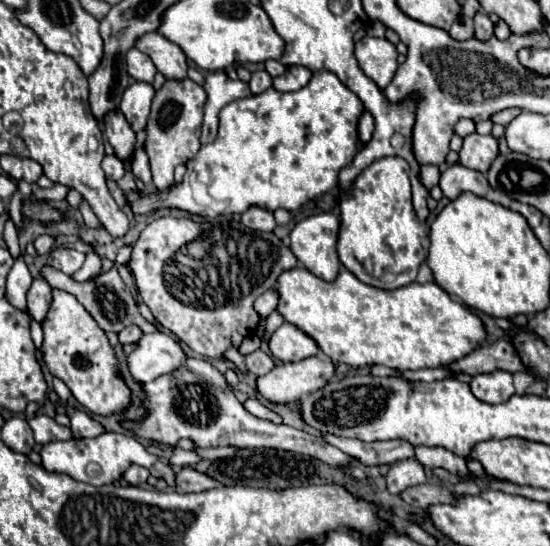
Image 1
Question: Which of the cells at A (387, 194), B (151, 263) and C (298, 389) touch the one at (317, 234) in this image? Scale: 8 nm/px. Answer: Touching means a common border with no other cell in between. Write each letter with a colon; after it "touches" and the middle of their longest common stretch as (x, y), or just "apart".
A: touches (337, 241)
B: touches (293, 253)
C: apart

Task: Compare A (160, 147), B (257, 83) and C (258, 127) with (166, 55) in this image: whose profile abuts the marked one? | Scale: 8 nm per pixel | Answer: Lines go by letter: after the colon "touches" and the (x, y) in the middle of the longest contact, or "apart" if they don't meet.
A: touches (177, 79)
B: apart
C: apart

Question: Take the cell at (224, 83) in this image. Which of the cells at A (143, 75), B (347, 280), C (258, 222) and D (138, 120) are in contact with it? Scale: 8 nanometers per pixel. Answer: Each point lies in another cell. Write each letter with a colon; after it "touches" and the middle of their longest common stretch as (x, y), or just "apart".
A: apart
B: apart
C: apart
D: apart

